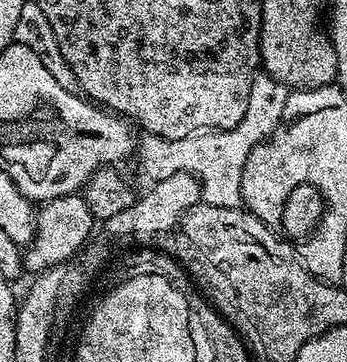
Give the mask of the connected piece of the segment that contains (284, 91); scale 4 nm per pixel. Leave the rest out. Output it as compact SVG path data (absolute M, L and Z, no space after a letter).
M256 73L250 86L246 114L238 124L200 132L193 137L181 137L180 140L169 140L157 137L156 134L144 133L137 142L137 159L139 158L144 172L151 178L150 181L168 179L178 171L185 171L198 179L202 201L213 204L214 207L240 207L243 198L241 180L244 166L253 148L266 141L279 126L289 94L290 89L270 74Z

